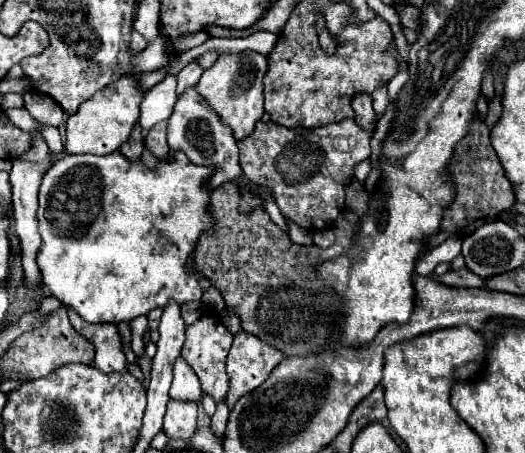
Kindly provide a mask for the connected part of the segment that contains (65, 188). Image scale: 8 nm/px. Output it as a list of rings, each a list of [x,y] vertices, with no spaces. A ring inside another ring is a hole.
[[[115,150],[115,154],[107,154],[107,156],[93,156],[93,154],[81,154],[81,156],[63,156],[59,162],[55,162],[47,174],[43,176],[43,184],[39,188],[39,232],[43,238],[43,246],[37,254],[37,264],[43,276],[43,286],[45,290],[59,298],[61,304],[71,306],[79,312],[81,318],[85,318],[87,322],[129,322],[141,314],[147,314],[153,308],[165,308],[169,304],[169,300],[175,300],[177,304],[185,304],[185,302],[193,302],[197,300],[197,276],[193,274],[193,270],[189,270],[189,262],[193,256],[193,250],[199,242],[199,238],[203,234],[207,234],[213,226],[215,226],[215,218],[209,212],[209,204],[211,204],[211,186],[209,186],[209,178],[215,174],[213,166],[197,166],[193,164],[183,152],[175,152],[173,158],[163,158],[155,164],[155,168],[147,168],[143,164],[143,160],[129,160],[125,158],[119,150]]]

